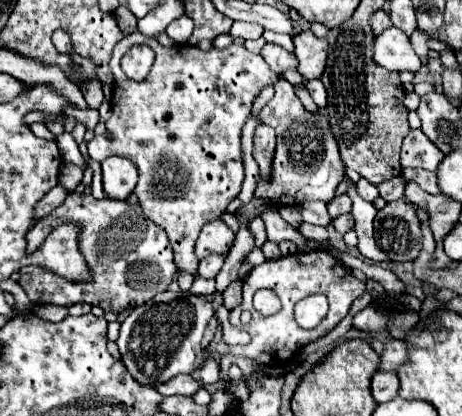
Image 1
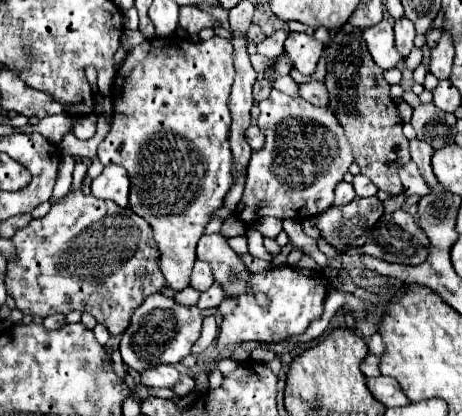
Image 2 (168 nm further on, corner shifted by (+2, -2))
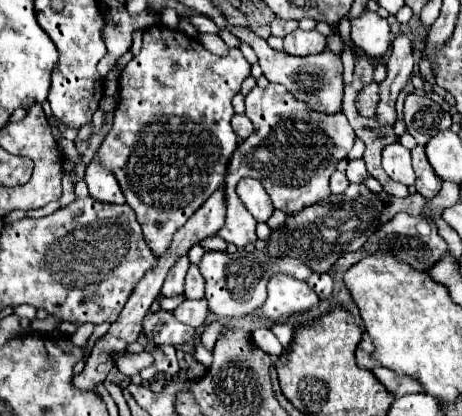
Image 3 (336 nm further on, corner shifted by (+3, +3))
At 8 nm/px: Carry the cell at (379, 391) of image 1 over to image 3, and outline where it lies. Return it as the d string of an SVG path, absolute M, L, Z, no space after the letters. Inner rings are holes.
M383 366L377 368L373 374L379 378L381 384L387 386L387 390L393 394L393 398L423 392L423 386L419 386L419 382L415 382L415 378L405 378L401 374L393 374L393 370L387 370Z

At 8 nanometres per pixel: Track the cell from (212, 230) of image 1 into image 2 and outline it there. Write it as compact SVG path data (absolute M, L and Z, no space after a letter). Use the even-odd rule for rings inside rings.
M220 231L200 237L198 259L208 261L212 265L214 279L222 283L226 295L236 297L246 291L246 281L250 277L250 271L246 271L246 265L230 249L228 239Z

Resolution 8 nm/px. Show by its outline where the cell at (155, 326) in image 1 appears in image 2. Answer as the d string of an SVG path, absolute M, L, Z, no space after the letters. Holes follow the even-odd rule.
M162 293L150 295L132 315L128 329L122 335L120 341L120 353L126 367L142 373L148 367L158 365L178 365L184 357L190 355L192 345L200 337L202 329L202 309L186 307L176 303L172 297L166 297Z

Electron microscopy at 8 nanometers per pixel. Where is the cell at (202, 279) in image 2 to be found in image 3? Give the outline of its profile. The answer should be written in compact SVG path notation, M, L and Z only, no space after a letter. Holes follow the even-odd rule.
M189 266L189 272L187 272L187 278L185 278L185 298L191 298L191 300L199 300L203 298L203 276L199 274L199 266Z

